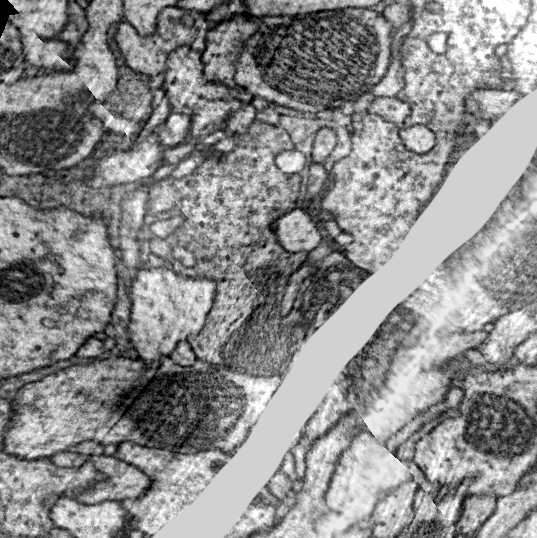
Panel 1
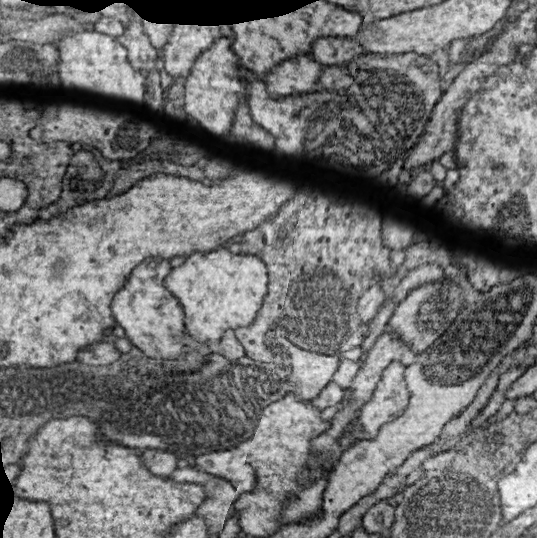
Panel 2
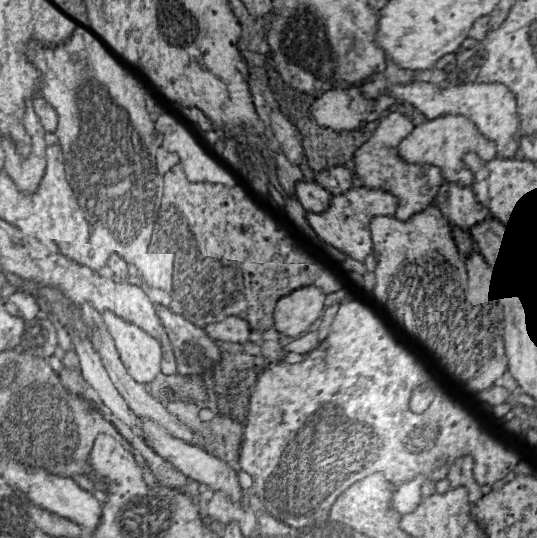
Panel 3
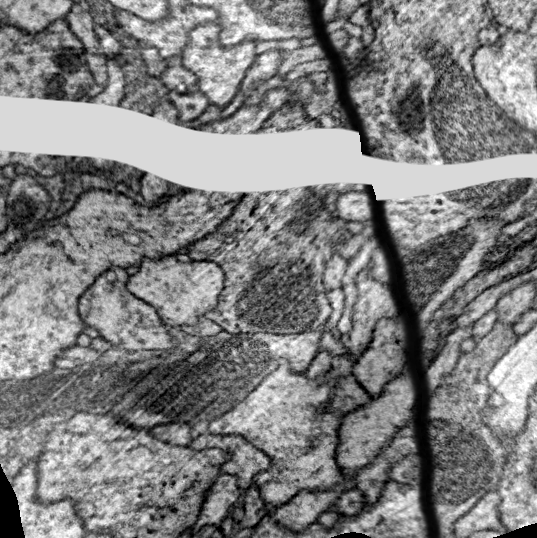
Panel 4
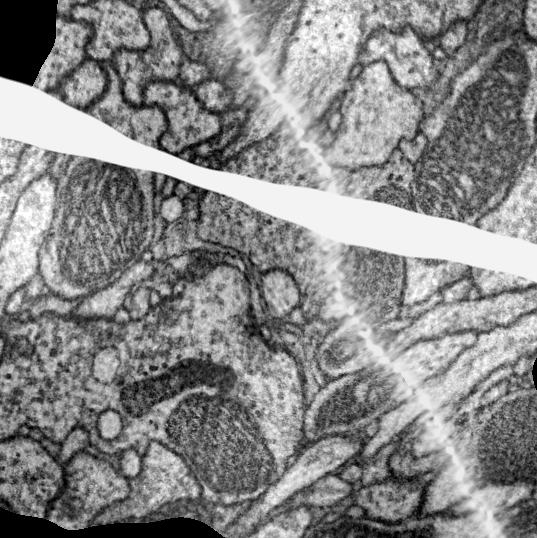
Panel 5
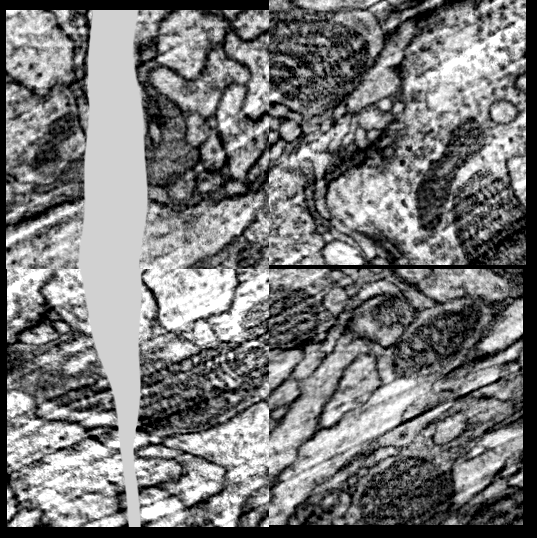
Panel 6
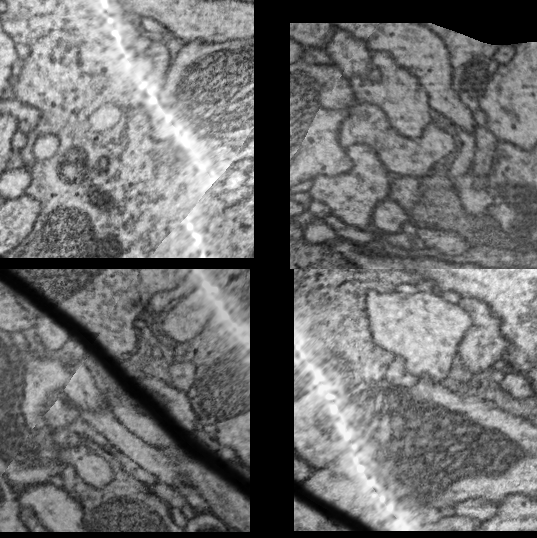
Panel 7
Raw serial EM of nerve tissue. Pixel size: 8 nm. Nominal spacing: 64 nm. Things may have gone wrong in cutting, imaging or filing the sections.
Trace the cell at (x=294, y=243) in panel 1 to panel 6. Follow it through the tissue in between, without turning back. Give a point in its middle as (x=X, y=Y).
(x=345, y=259)

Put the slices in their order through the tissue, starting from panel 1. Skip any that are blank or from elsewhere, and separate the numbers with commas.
1, 3, 7, 5, 6, 2, 4

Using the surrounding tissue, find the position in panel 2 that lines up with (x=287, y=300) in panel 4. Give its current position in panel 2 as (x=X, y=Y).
(x=320, y=314)

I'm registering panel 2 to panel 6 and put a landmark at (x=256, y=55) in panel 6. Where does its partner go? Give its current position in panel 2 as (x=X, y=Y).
(x=281, y=120)

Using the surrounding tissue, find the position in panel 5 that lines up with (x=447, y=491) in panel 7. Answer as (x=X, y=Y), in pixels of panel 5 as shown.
(x=523, y=128)

